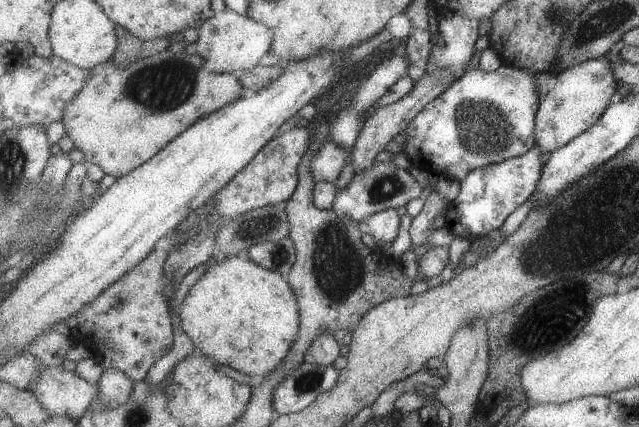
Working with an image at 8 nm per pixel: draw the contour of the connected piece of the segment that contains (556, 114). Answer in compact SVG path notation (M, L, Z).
M605 57L590 58L574 68L561 71L553 88L541 98L537 112L535 137L542 154L549 157L592 128L612 104L613 96L618 92L618 83L611 62Z

